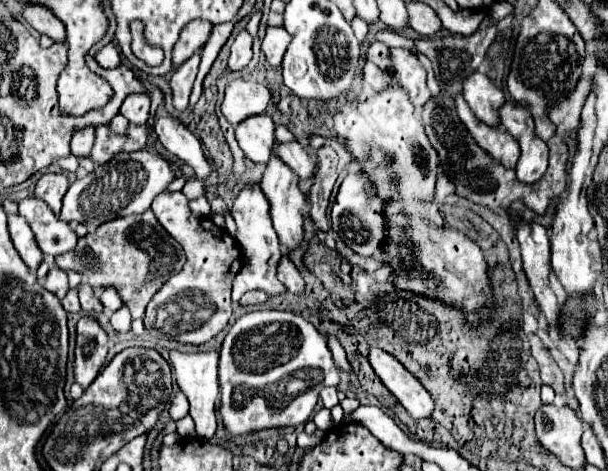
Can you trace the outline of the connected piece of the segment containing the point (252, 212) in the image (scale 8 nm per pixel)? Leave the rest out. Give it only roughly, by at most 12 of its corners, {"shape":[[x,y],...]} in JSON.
{"shape":[[258,182],[230,210],[246,256],[231,299],[286,292],[270,204]]}

